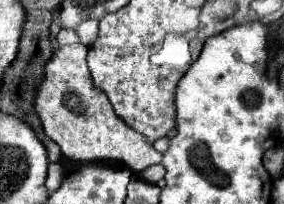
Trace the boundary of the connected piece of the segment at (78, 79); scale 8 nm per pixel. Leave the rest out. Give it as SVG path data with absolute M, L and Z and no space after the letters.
M82 43L62 45L54 51L44 67L44 77L36 87L34 109L42 121L46 135L60 145L62 155L72 161L120 161L134 173L162 161L162 155L148 139L126 125L112 109L108 97L92 83L88 71L88 47Z

